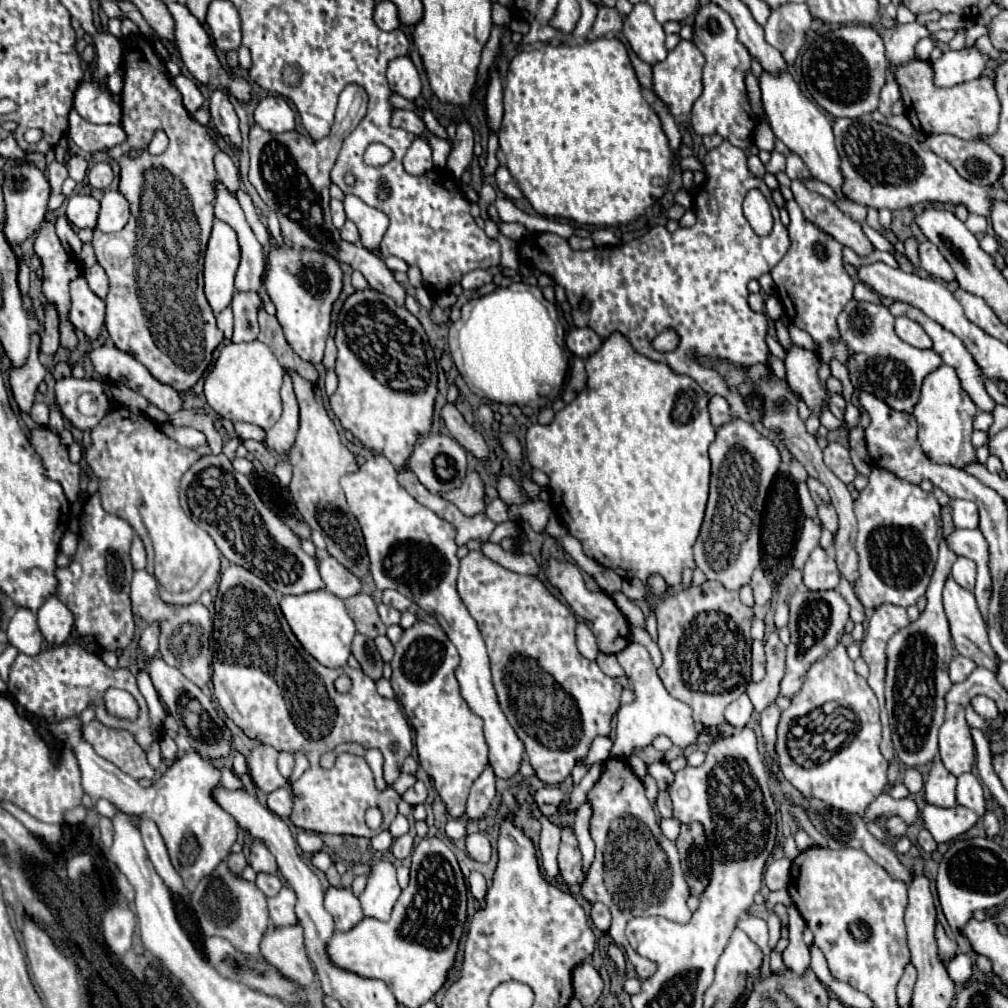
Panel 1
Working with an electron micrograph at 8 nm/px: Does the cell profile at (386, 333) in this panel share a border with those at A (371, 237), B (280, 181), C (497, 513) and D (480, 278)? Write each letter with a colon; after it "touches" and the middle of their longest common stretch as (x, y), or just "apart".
A: apart
B: touches (387, 295)
C: touches (490, 518)
D: apart

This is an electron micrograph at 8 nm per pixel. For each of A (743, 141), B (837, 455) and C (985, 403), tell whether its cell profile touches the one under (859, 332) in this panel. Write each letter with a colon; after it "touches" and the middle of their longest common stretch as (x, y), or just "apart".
A: apart
B: apart
C: touches (938, 354)

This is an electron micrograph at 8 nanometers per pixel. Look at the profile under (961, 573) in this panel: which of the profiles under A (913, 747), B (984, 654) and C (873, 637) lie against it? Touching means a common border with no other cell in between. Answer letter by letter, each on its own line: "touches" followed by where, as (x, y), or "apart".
A: touches (951, 565)
B: touches (959, 584)
C: apart

